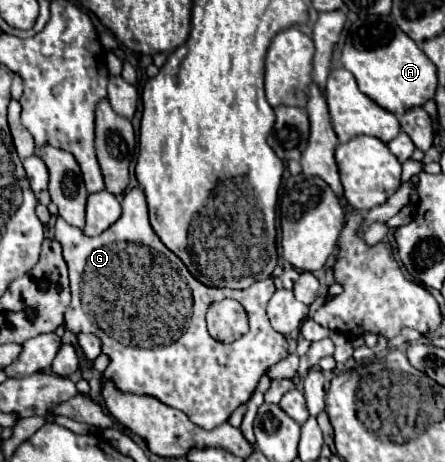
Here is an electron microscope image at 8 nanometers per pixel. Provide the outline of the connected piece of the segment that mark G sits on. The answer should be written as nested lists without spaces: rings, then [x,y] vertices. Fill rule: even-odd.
[[[140,186],[124,194],[122,216],[100,236],[88,238],[80,228],[70,226],[62,218],[58,218],[56,240],[62,244],[72,288],[72,302],[64,314],[64,324],[74,334],[92,332],[100,336],[102,352],[110,356],[110,366],[104,370],[104,376],[112,378],[122,392],[154,396],[160,402],[182,410],[200,428],[212,430],[226,422],[240,404],[246,404],[256,390],[260,376],[288,354],[286,338],[270,326],[270,320],[266,316],[268,298],[276,290],[272,278],[254,282],[246,290],[210,288],[198,282],[182,264],[182,260],[174,252],[170,252],[154,234],[148,222],[146,198]],[[224,298],[238,300],[246,308],[250,318],[250,330],[236,344],[216,342],[206,330],[206,310],[212,302]]]

